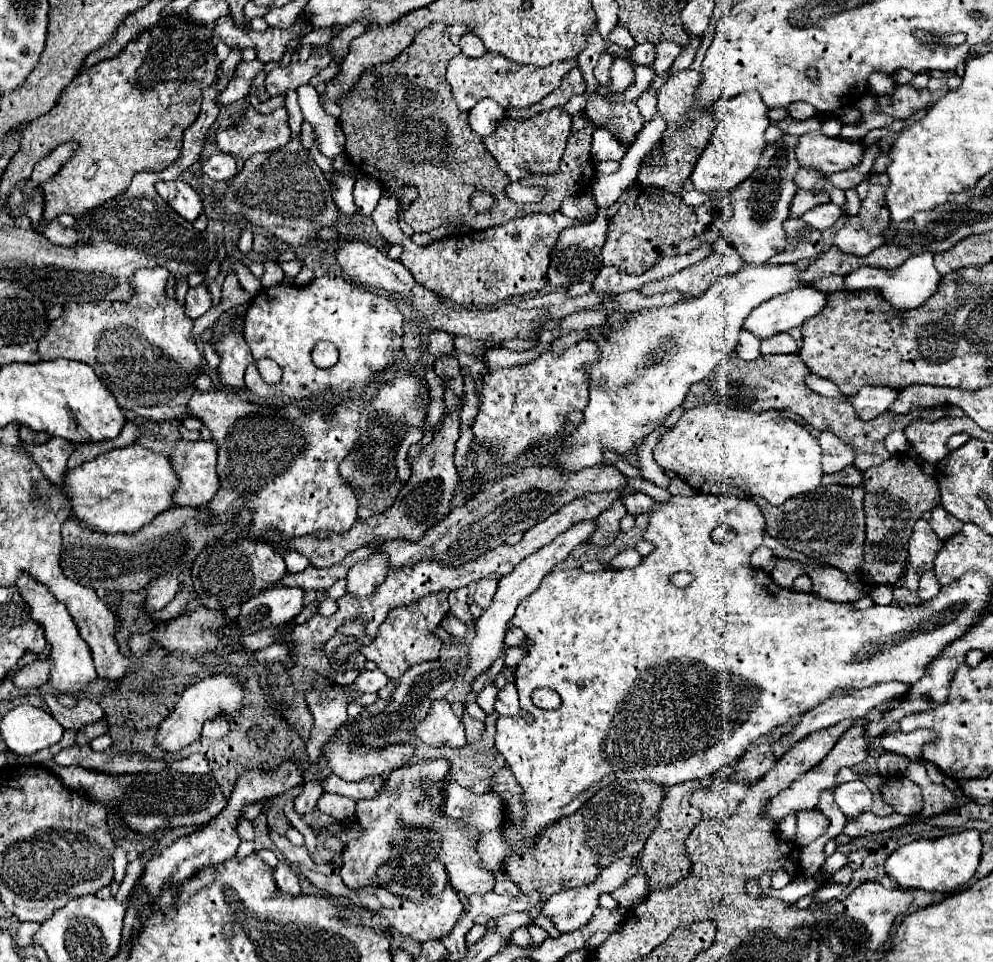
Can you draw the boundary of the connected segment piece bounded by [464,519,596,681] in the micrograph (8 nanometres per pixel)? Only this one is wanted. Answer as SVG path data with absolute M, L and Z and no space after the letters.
M596 519L574 523L570 529L566 529L564 533L560 533L552 543L544 545L534 555L530 555L528 559L524 559L524 563L520 563L520 567L516 567L516 571L512 571L512 575L506 575L506 577L500 579L500 585L498 585L498 591L496 591L496 597L494 597L492 605L476 621L476 637L474 637L472 645L470 645L470 651L468 651L470 653L470 659L468 659L468 667L464 671L464 679L466 681L472 681L480 673L484 673L494 663L494 659L500 657L502 645L504 645L504 635L506 635L506 623L514 617L514 611L520 605L520 601L524 597L528 597L532 591L536 591L538 585L540 585L540 581L552 571L552 567L556 563L568 559L570 557L570 551L576 545L588 541L594 531L596 531Z

